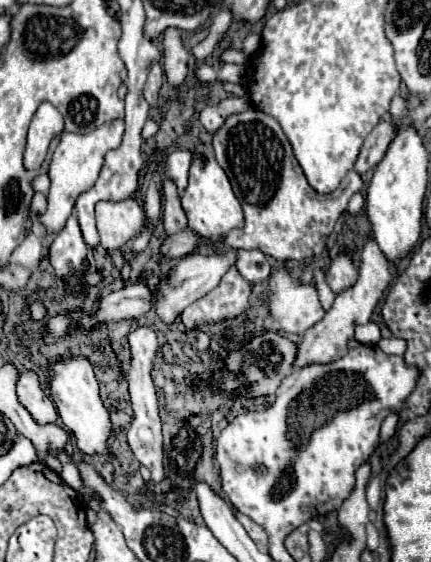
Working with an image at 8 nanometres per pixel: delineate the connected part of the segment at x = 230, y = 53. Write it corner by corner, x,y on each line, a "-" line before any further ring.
223,50
221,60
223,62
233,62
233,64
247,64
249,62
249,58
239,50

